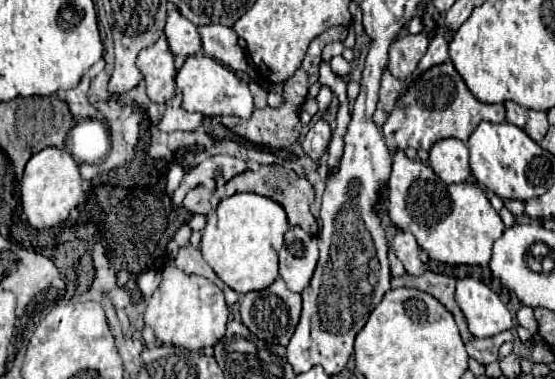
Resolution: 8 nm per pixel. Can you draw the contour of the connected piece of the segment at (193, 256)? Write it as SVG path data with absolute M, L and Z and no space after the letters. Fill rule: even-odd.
M191 243L185 245L185 247L179 247L179 255L175 259L175 265L185 271L185 273L195 273L195 275L203 275L207 279L211 279L213 283L217 283L219 287L223 287L221 279L213 273L213 269L203 261L201 253L197 247L193 247Z

